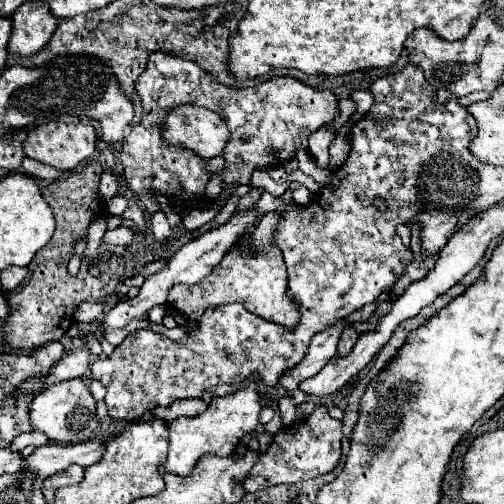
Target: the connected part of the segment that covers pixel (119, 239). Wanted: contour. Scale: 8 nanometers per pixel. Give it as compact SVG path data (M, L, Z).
M118 226L114 230L108 230L102 238L104 244L110 244L110 246L128 246L134 238L134 232L130 228L124 228L124 226Z

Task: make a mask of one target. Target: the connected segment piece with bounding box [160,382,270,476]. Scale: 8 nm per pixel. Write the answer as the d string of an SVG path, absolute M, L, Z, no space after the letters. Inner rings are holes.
M248 382L244 388L236 390L234 394L226 394L226 396L214 396L212 402L208 404L208 408L192 418L176 418L168 424L168 460L166 464L160 468L162 474L172 472L178 476L188 476L192 472L192 468L196 466L198 458L206 452L214 452L218 456L228 456L236 450L238 442L242 436L250 434L256 430L258 426L258 418L260 418L260 410L266 408L266 400L270 396L262 394L256 382Z

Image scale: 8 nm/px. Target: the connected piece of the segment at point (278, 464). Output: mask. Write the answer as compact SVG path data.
M316 406L314 412L302 422L280 430L274 436L270 448L260 456L258 464L252 468L244 482L246 492L256 492L276 484L296 484L300 480L310 480L336 468L341 458L342 422L333 419L328 408Z

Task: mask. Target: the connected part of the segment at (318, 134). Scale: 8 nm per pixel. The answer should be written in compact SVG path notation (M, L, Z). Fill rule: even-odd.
M322 126L308 136L308 152L320 168L328 166L328 148L330 148L334 136L338 136L338 134L334 130L330 130L328 126Z

